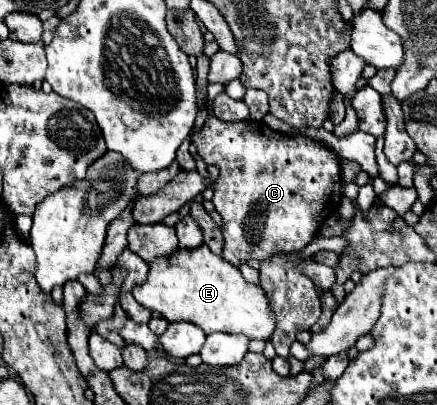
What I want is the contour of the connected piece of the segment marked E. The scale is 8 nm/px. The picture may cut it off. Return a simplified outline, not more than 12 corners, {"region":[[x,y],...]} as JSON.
{"region":[[207,244],[159,258],[145,308],[205,334],[267,340],[261,286]]}

